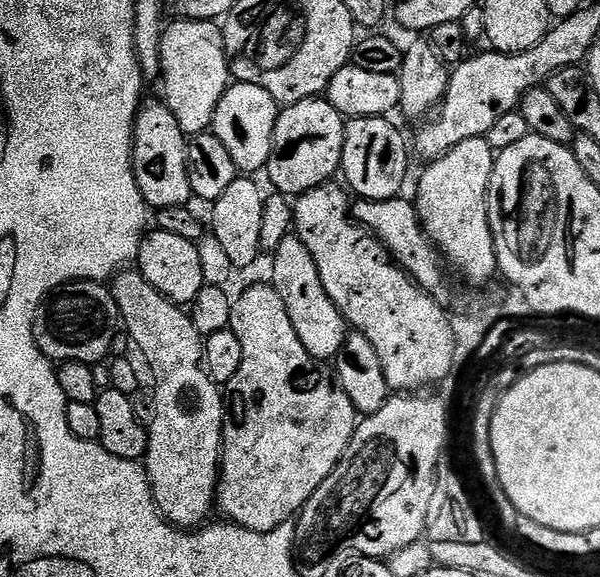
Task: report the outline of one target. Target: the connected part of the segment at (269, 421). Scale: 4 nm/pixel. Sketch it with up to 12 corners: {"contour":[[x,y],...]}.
{"contour":[[274,285],[234,298],[217,509],[303,512],[353,439],[349,395]]}

